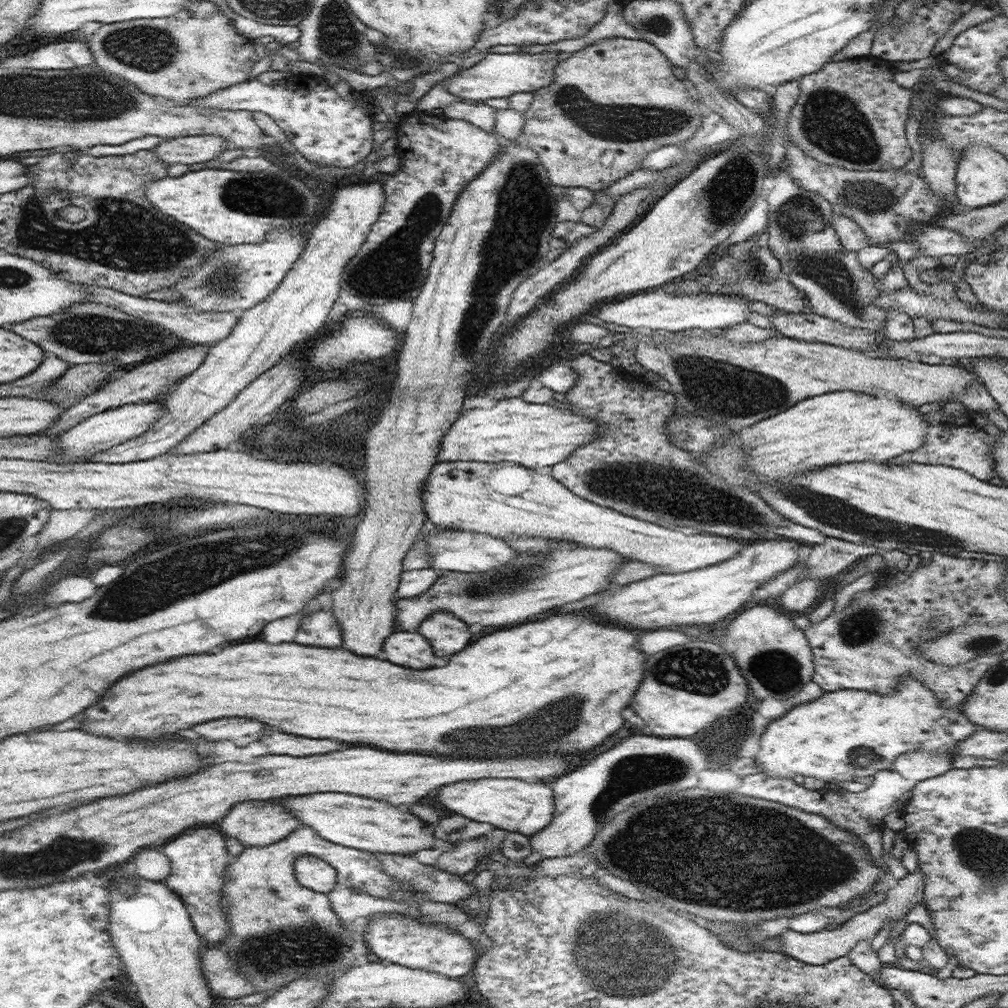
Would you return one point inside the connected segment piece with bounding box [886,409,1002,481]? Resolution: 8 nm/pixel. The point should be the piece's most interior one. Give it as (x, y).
(967, 441)

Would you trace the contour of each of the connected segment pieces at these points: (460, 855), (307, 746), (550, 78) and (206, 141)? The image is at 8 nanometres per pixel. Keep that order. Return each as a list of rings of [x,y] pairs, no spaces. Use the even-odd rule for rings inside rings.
[[[494,828],[478,838],[459,840],[453,850],[440,854],[433,866],[438,870],[452,874],[452,876],[461,877],[462,874],[468,874],[468,872],[475,870],[478,859],[482,855],[488,855],[492,849],[502,848],[502,840],[507,834],[507,830]]]
[[[270,730],[262,732],[260,741],[267,745],[269,753],[290,756],[310,756],[344,750],[340,748],[338,742],[332,742],[332,740],[312,740],[305,736],[286,734],[286,732],[270,732]]]
[[[558,52],[542,54],[488,54],[480,63],[454,74],[442,81],[447,90],[465,102],[478,103],[493,98],[508,98],[517,92],[534,92],[550,86],[554,82],[555,69],[558,67]]]
[[[206,134],[164,139],[153,150],[160,160],[169,165],[178,163],[191,165],[212,160],[226,148],[231,147],[224,138]]]

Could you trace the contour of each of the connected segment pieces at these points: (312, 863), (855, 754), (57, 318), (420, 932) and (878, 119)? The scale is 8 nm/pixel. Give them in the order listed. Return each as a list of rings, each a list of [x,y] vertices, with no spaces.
[[[298,855],[294,861],[297,881],[308,889],[329,893],[337,885],[337,870],[314,855]]]
[[[904,678],[898,682],[898,688],[892,692],[892,694],[874,694],[874,692],[866,692],[864,690],[837,690],[834,692],[825,692],[820,696],[820,698],[814,700],[814,702],[808,702],[808,704],[800,704],[796,708],[792,708],[784,718],[780,720],[774,720],[772,724],[768,724],[765,732],[760,738],[760,750],[757,755],[753,758],[753,762],[756,766],[762,768],[762,772],[774,776],[774,778],[794,778],[796,774],[800,776],[810,776],[810,778],[818,778],[818,780],[824,780],[824,782],[844,782],[844,780],[856,781],[863,780],[866,776],[875,775],[878,771],[883,771],[884,769],[890,770],[893,766],[893,762],[904,752],[908,752],[912,749],[926,749],[926,751],[936,755],[936,753],[944,753],[946,757],[953,758],[954,755],[954,745],[960,743],[962,740],[966,740],[968,736],[972,735],[976,731],[976,724],[968,720],[968,716],[962,714],[962,703],[956,704],[954,708],[942,708],[936,694],[924,686],[922,682],[914,680],[914,678]]]
[[[92,300],[74,304],[58,314],[14,324],[12,330],[70,365],[118,362],[121,366],[131,367],[146,360],[158,360],[185,344],[168,327]]]
[[[378,913],[368,918],[365,928],[367,948],[381,959],[410,968],[426,969],[442,975],[460,978],[474,969],[476,946],[464,936],[461,928],[451,929],[448,925],[435,923],[428,916],[411,917],[402,913]]]
[[[872,56],[860,57],[856,59],[842,60],[842,62],[828,62],[824,64],[820,70],[813,74],[808,74],[802,77],[799,83],[800,96],[788,116],[788,133],[792,137],[792,141],[798,144],[800,148],[808,156],[819,160],[820,162],[827,165],[838,165],[845,170],[852,171],[886,171],[891,168],[901,169],[903,166],[908,164],[908,161],[912,158],[912,149],[908,145],[908,138],[905,133],[906,121],[908,120],[912,98],[914,97],[914,91],[911,88],[904,88],[899,86],[893,81],[893,75],[896,72],[893,71],[892,64],[888,61],[880,61]]]

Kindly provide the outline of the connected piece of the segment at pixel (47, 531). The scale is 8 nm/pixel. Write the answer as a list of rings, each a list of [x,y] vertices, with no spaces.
[[[73,508],[70,510],[56,510],[52,509],[49,513],[49,520],[43,525],[41,532],[36,535],[36,549],[33,552],[40,552],[56,542],[62,542],[70,536],[74,536],[76,532],[84,529],[84,526],[94,519],[94,512],[97,510],[87,508]]]

